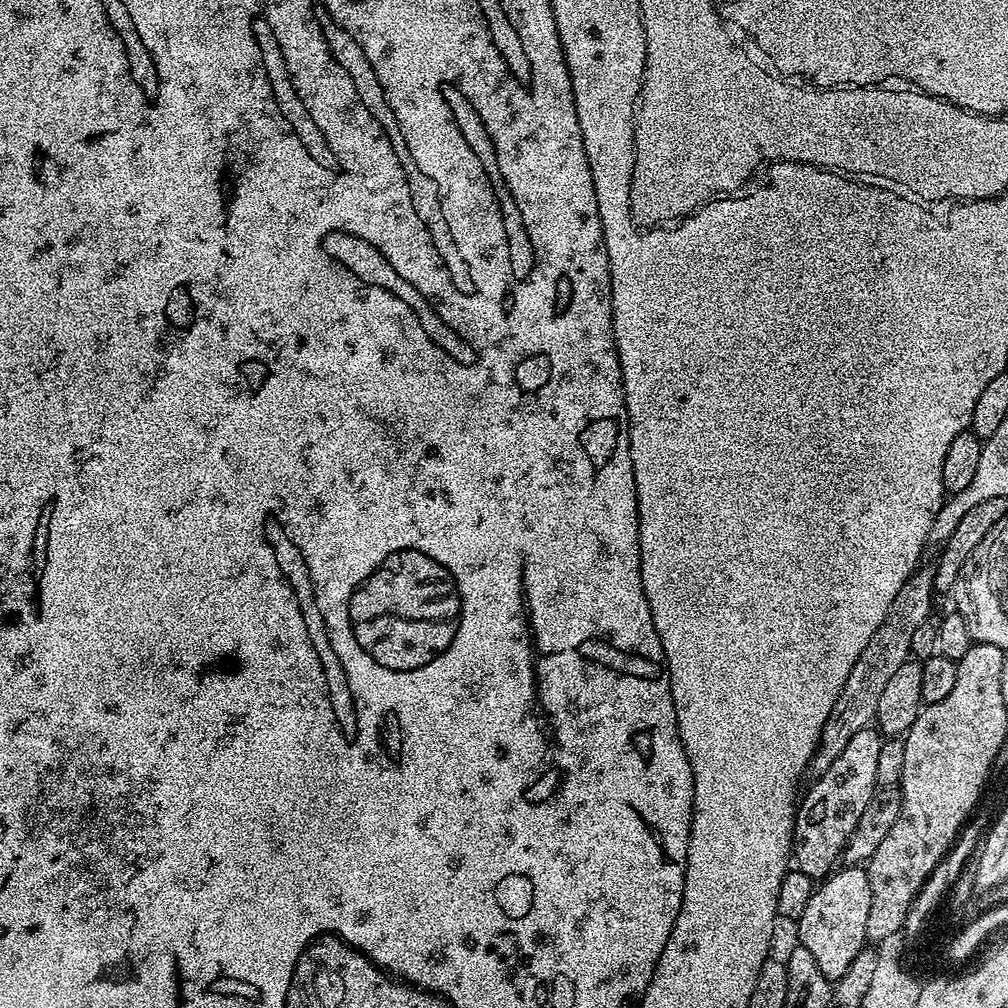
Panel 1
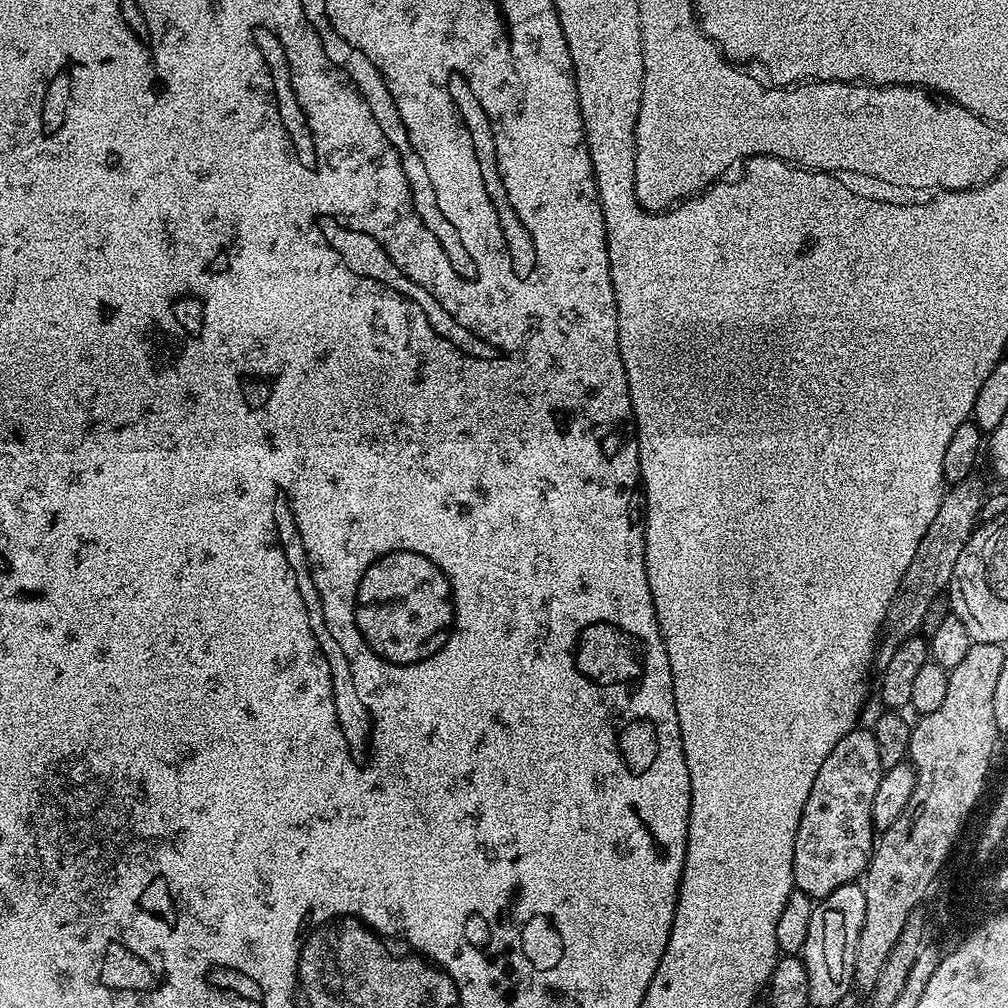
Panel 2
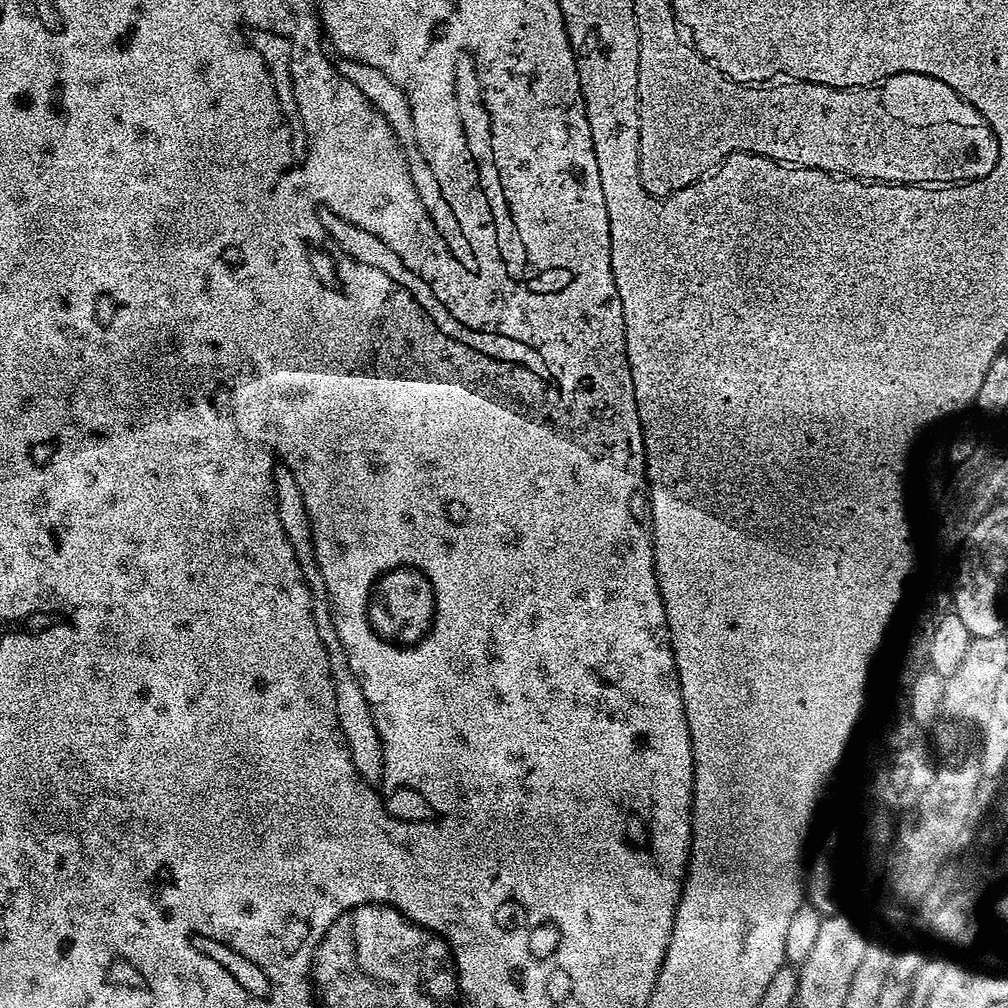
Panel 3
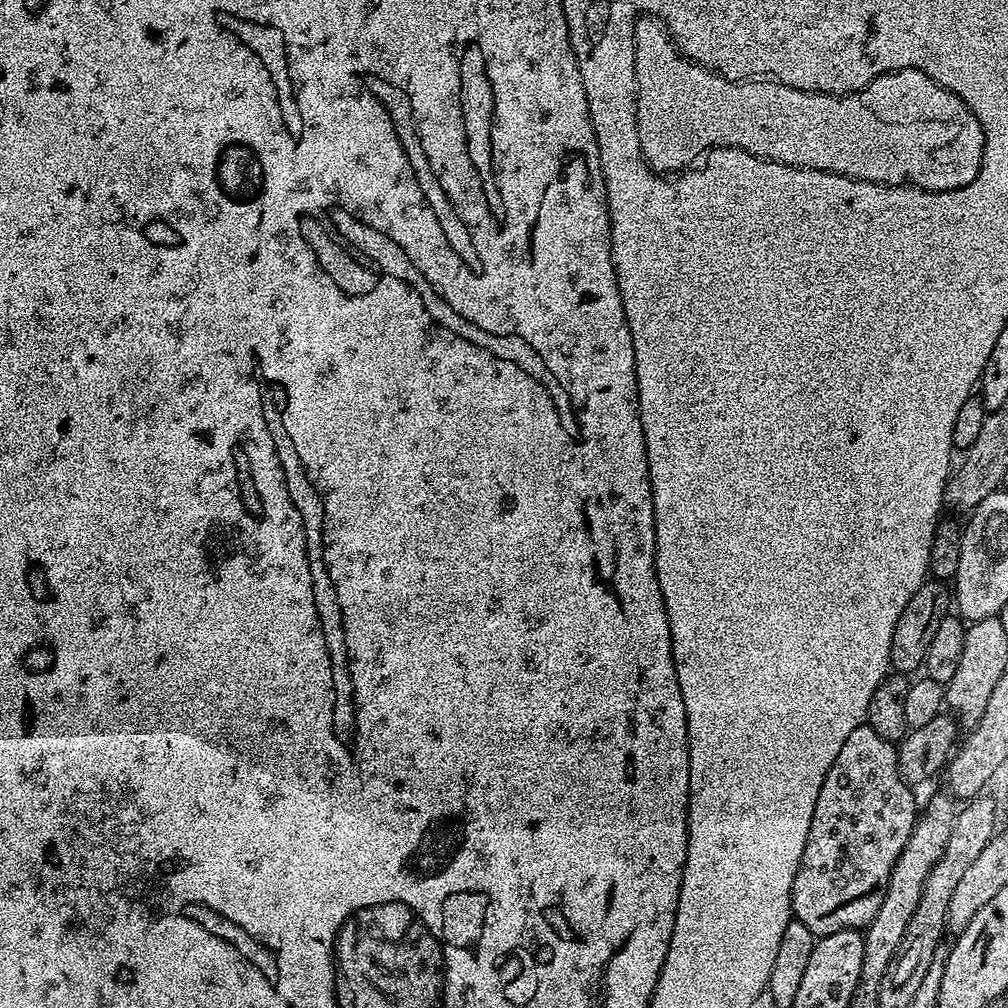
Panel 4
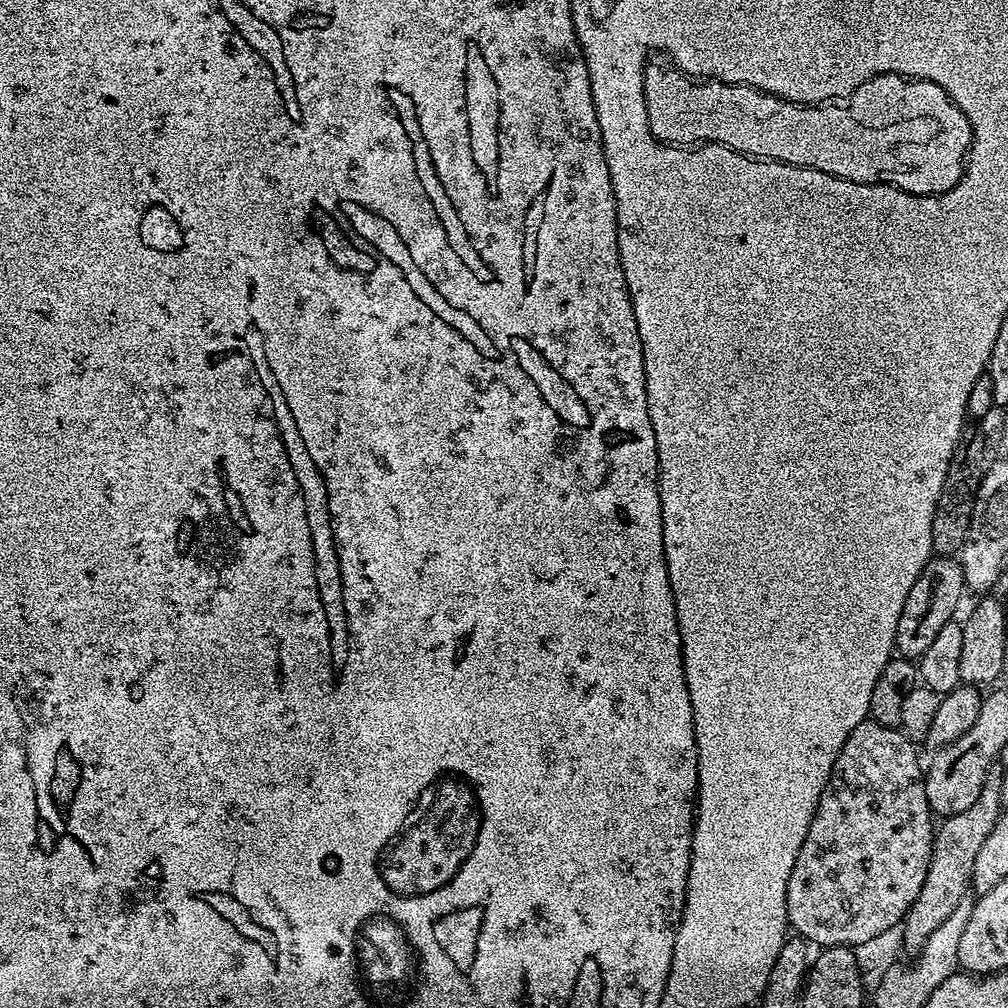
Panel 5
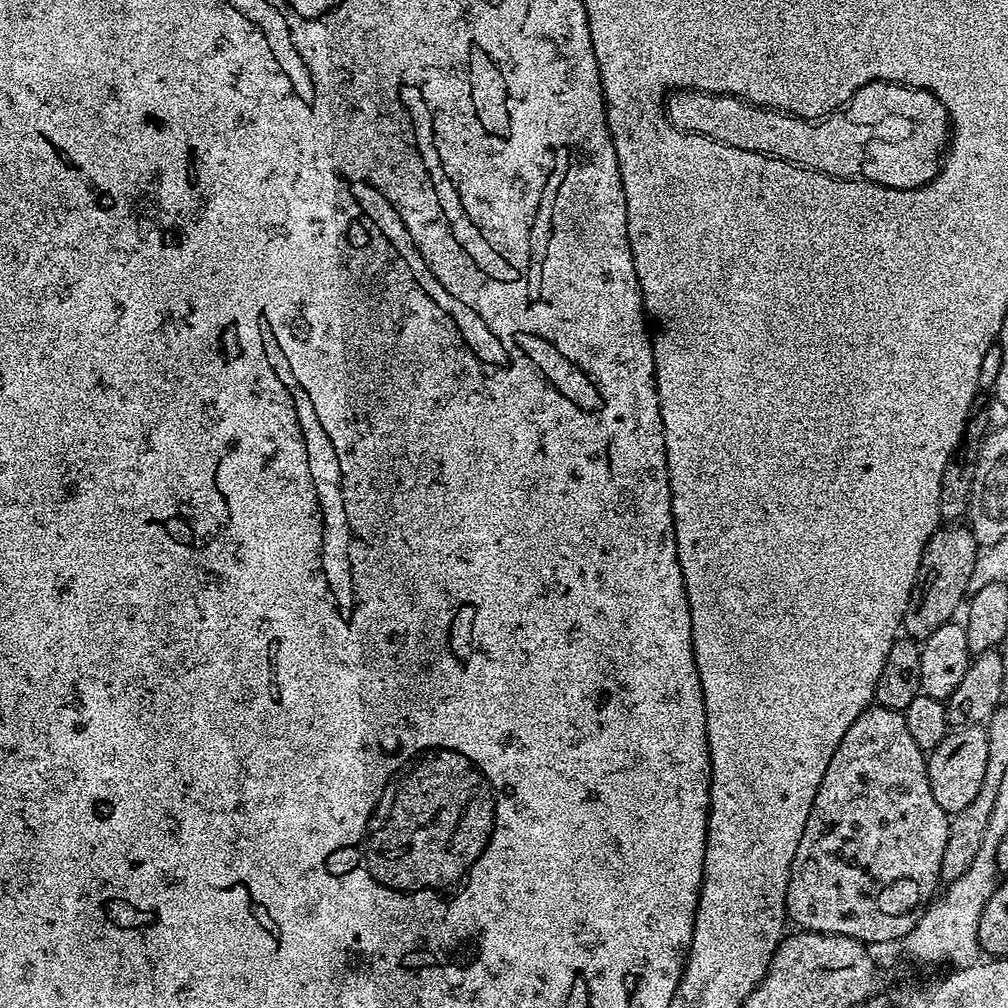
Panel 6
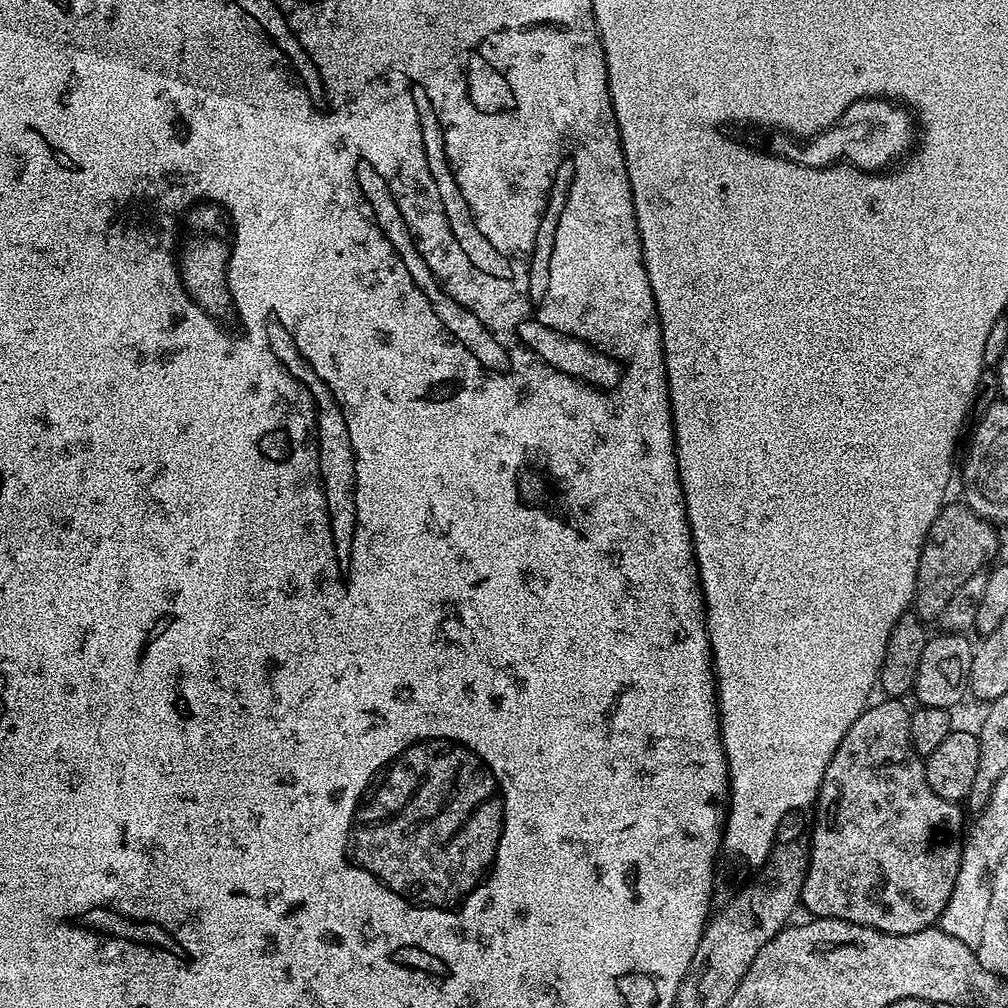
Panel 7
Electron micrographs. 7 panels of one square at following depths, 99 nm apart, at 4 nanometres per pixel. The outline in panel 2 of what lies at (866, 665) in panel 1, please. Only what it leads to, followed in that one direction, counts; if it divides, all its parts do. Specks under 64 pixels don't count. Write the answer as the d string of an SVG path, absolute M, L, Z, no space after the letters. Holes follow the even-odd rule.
M969 478L951 485L944 493L944 501L938 506L938 514L934 522L930 522L930 530L926 530L926 538L918 542L918 550L910 562L906 574L902 574L902 582L890 602L890 610L886 610L882 635L878 640L875 659L881 665L894 658L894 650L902 646L912 636L920 632L922 622L926 618L926 609L934 598L945 595L944 587L954 580L954 566L958 562L958 554L962 554L962 546L972 537L980 520L980 509L984 506L986 489L977 478Z

